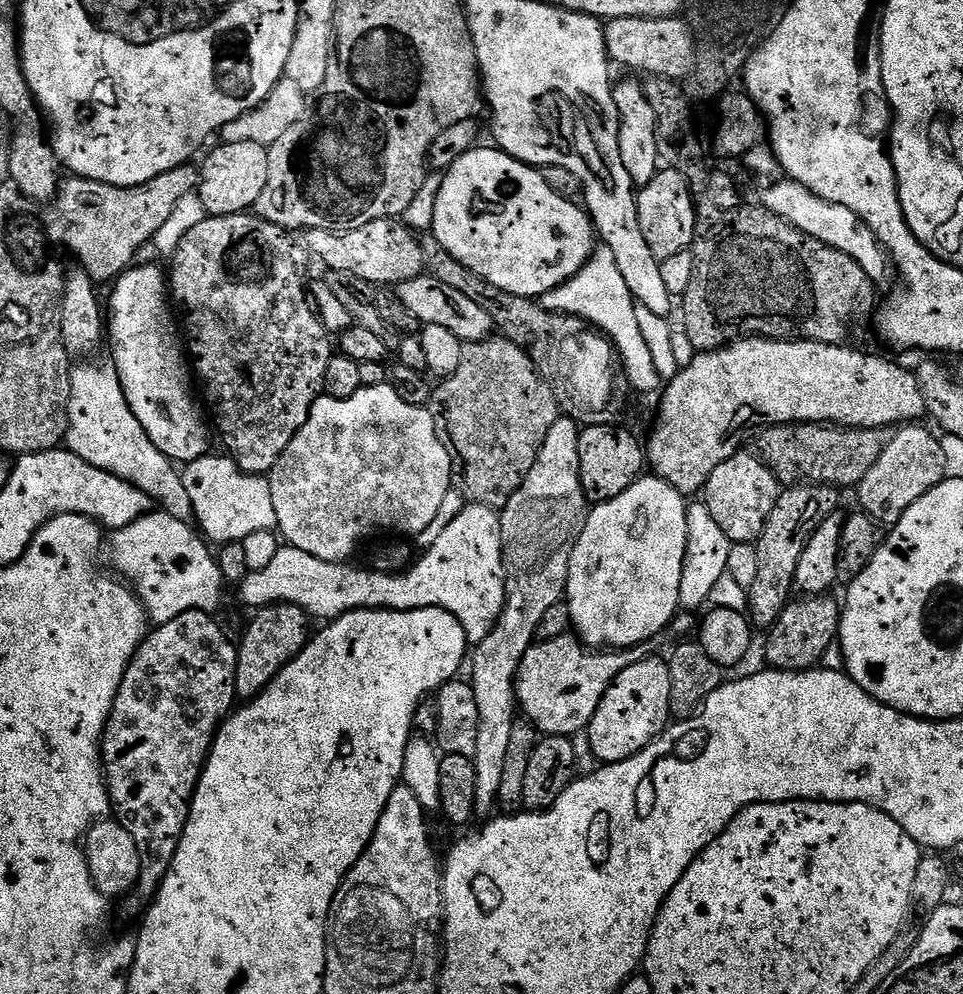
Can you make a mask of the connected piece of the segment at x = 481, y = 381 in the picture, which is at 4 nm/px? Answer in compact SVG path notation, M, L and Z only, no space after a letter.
M499 334L486 340L465 343L458 370L454 370L452 376L443 377L433 387L430 411L434 426L440 431L440 441L450 454L455 491L462 493L469 504L481 504L497 510L504 508L522 482L526 482L526 474L534 470L542 442L546 442L546 434L550 434L550 426L554 426L554 422L562 416L554 390L550 390L534 366L528 349L519 348Z

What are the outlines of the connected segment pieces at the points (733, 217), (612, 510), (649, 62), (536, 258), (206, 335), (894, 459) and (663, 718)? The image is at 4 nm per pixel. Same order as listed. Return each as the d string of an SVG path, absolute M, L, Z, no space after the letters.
M704 202L697 207L696 210L696 236L692 239L692 246L690 249L692 257L694 258L694 278L690 278L690 286L685 290L682 303L684 303L684 332L688 335L690 343L696 347L697 353L710 352L721 346L727 346L732 343L733 340L737 339L738 334L759 334L761 336L780 337L780 338L803 338L805 340L817 340L823 344L844 344L847 341L848 336L848 324L852 324L855 320L864 320L873 315L878 308L878 300L876 304L876 292L878 292L877 285L873 284L872 279L866 274L866 270L862 270L862 266L858 266L858 262L854 262L854 258L850 258L850 254L842 254L842 250L834 250L830 246L826 246L821 240L814 239L813 236L808 236L804 232L799 232L796 227L789 220L783 220L778 214L774 214L769 208L763 206L757 206L757 208L747 208L747 206L741 206L734 210L718 210L718 206Z
M655 474L645 475L631 484L618 498L610 498L610 502L595 505L586 518L586 526L582 530L582 538L574 546L574 554L570 554L570 574L568 575L568 590L566 603L572 615L572 628L575 635L579 636L589 648L593 650L627 650L636 648L639 644L648 644L659 634L667 629L672 619L678 614L680 599L678 586L682 586L682 566L686 558L686 518L688 517L688 504L685 497L674 486L660 479Z
M637 16L614 18L603 25L609 61L613 65L625 64L626 67L633 68L636 72L644 72L645 77L659 76L665 80L687 81L698 67L696 40L692 37L693 29L689 28L680 21L680 18L670 16L663 16L657 20L654 18L638 18Z
M495 146L470 149L443 173L430 232L466 270L474 270L478 278L486 278L490 286L498 286L498 290L506 290L506 294L529 298L544 296L574 278L594 247L594 225L587 211L576 200L567 200L550 190L533 165L515 160Z
M241 214L239 216L208 216L198 226L194 226L182 238L182 242L171 253L172 272L170 268L170 296L173 301L185 312L188 317L182 320L182 332L186 337L186 351L190 357L191 367L195 375L204 379L204 396L208 399L207 411L212 411L211 419L214 428L220 431L224 439L227 455L243 470L250 472L253 476L264 476L271 472L272 467L278 462L278 458L294 442L298 430L306 422L310 414L312 404L319 400L324 391L324 379L326 378L326 366L334 355L334 344L330 341L330 334L322 326L316 309L310 299L310 275L308 276L309 253L305 245L295 235L289 233L287 228L279 228L262 217L255 214Z
M904 426L893 431L890 446L882 450L882 458L870 466L870 474L866 474L858 485L859 507L881 526L898 523L902 514L906 514L906 510L910 510L918 498L934 490L934 486L947 477L946 454L942 454L940 436L931 427L916 427L920 426Z
M667 659L639 660L634 666L626 666L618 678L606 690L594 718L586 729L588 744L601 765L617 764L626 758L634 758L646 746L650 746L669 727L672 707L670 706L670 666Z

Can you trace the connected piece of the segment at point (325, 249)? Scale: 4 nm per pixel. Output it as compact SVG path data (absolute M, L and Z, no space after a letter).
M396 218L370 222L349 232L310 230L303 233L302 240L307 251L325 264L325 269L354 274L375 286L395 286L410 282L410 278L418 278L426 272L423 243L407 224Z

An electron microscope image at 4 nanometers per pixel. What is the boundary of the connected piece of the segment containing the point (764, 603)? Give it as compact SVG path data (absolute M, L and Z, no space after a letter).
M805 482L788 486L781 491L774 510L770 510L770 518L766 518L766 526L760 539L755 541L758 552L758 578L747 588L747 615L757 629L771 629L778 622L782 610L790 603L794 592L794 570L798 570L798 558L802 558L802 550L806 550L806 542L822 526L826 517L833 515L840 504L841 493L835 487Z

